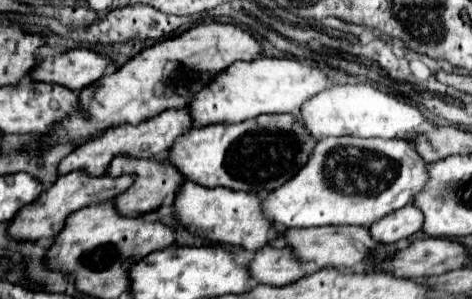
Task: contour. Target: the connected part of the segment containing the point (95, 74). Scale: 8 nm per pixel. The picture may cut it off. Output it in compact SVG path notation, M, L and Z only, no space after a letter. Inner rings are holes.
M71 49L59 57L43 59L37 71L33 71L31 79L59 83L63 87L81 91L95 85L111 65L113 59L105 53L91 49Z

